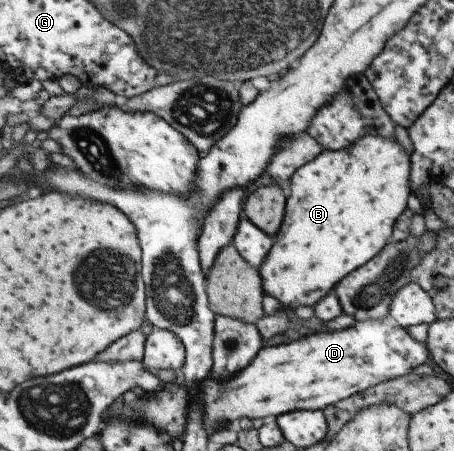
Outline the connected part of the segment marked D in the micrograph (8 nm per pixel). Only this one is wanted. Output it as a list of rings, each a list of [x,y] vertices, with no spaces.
[[[355,320],[354,324],[344,329],[327,332],[319,330],[316,334],[305,336],[287,344],[262,348],[259,355],[251,362],[247,369],[231,376],[229,380],[207,378],[201,388],[197,402],[203,406],[205,412],[205,428],[211,435],[221,428],[221,424],[231,424],[236,427],[241,418],[257,420],[261,418],[279,418],[281,414],[295,410],[325,410],[333,404],[381,382],[409,374],[411,370],[423,365],[431,356],[427,352],[424,342],[412,339],[401,326],[393,327],[388,320]]]

